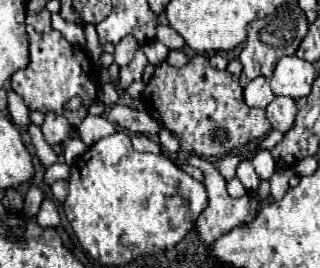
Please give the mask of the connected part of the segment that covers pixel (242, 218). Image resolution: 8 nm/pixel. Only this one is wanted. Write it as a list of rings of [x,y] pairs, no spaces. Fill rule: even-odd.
[[[191,156],[187,162],[189,162],[191,166],[197,166],[197,168],[203,172],[203,176],[205,176],[203,184],[205,184],[205,188],[207,188],[207,192],[209,192],[209,206],[207,206],[205,212],[197,218],[195,228],[197,228],[197,232],[199,232],[201,242],[207,244],[207,246],[211,246],[219,236],[227,234],[231,228],[235,228],[235,226],[239,226],[239,224],[247,224],[247,222],[257,214],[257,210],[259,210],[259,200],[257,200],[255,196],[249,196],[249,194],[243,196],[243,198],[231,198],[231,196],[227,194],[227,188],[225,188],[225,178],[219,174],[219,170],[213,166],[211,160],[205,160],[205,158],[199,158],[199,156]]]

